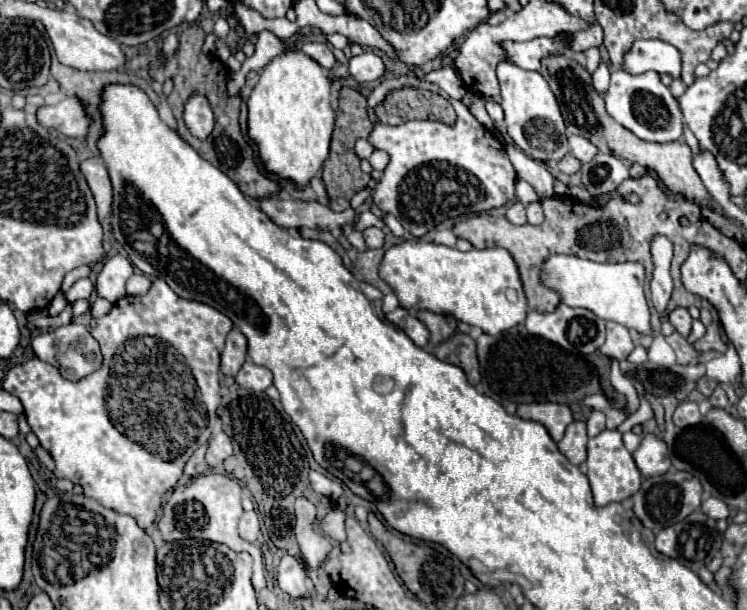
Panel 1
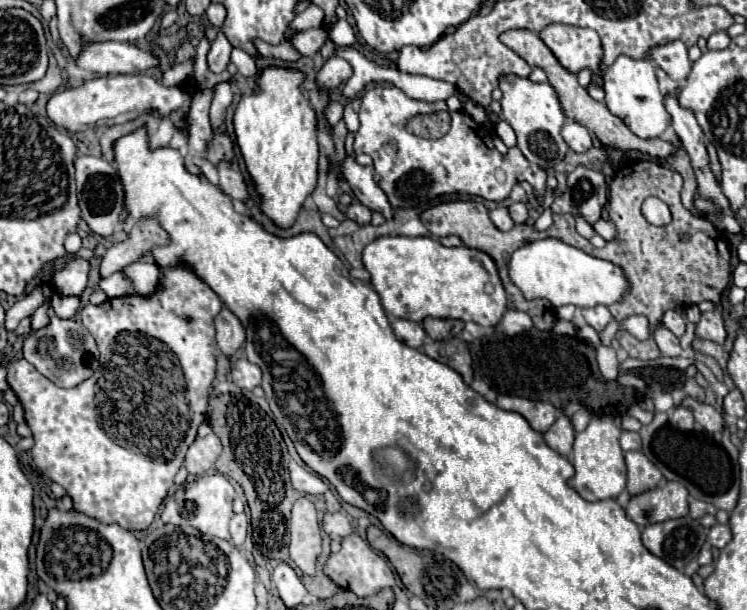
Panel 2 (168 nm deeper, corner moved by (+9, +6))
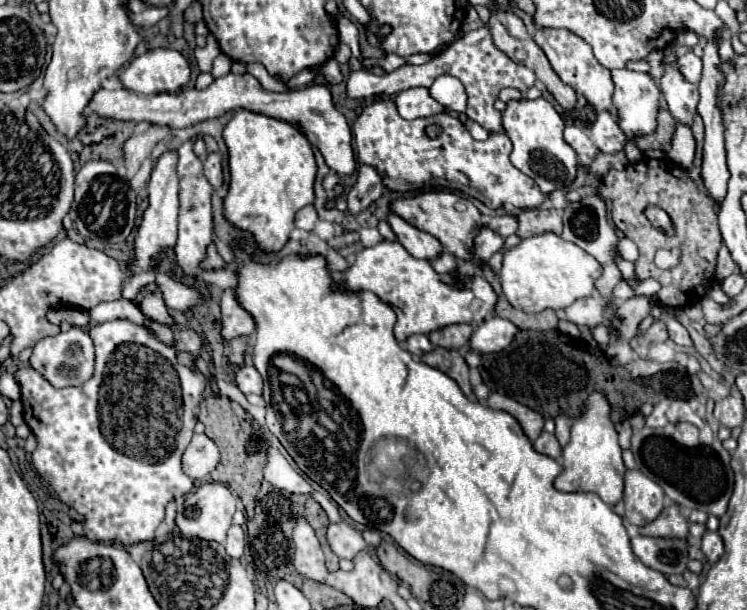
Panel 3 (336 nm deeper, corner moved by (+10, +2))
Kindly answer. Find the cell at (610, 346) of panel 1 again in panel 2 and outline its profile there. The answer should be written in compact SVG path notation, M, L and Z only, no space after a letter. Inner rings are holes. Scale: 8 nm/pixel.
M596 306L596 308L584 308L582 316L586 320L586 324L590 324L596 332L600 332L602 328L606 328L612 322L612 314L606 306Z

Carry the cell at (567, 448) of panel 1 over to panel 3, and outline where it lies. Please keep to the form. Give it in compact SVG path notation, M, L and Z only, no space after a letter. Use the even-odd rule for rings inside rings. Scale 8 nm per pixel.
M541 432L539 438L533 442L533 448L535 448L537 452L545 454L545 456L555 458L555 460L561 458L561 446L559 446L557 438L555 438L553 434L549 434L549 432Z

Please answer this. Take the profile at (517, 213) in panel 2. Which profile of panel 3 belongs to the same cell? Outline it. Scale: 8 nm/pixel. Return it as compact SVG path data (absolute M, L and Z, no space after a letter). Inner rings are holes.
M495 216L485 222L485 228L493 228L493 232L501 232L501 238L507 238L515 234L517 230L517 218L515 216Z

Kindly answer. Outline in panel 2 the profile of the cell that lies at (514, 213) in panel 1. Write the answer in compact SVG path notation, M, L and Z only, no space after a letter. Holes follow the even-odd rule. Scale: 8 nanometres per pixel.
M498 206L496 210L492 210L490 218L496 224L496 228L500 228L500 230L510 230L514 226L514 220L510 218L510 212L506 206Z

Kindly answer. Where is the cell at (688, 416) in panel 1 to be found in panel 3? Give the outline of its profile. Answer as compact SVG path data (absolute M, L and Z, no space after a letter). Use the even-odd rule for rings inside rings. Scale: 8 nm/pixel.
M681 422L681 424L675 426L673 438L675 438L679 444L685 444L687 448L693 448L693 446L699 444L699 430L697 430L697 426L693 426L693 424Z

